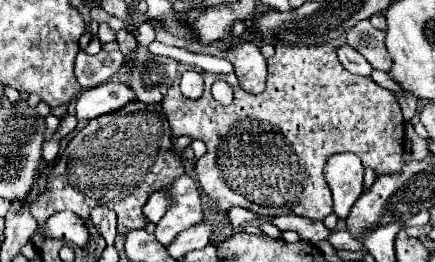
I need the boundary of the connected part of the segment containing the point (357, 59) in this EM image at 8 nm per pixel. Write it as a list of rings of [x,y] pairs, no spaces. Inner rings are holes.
[[[341,46],[337,48],[339,54],[339,62],[343,64],[343,68],[347,68],[353,74],[361,74],[361,76],[369,76],[373,72],[373,66],[355,50],[351,50],[349,46]]]

